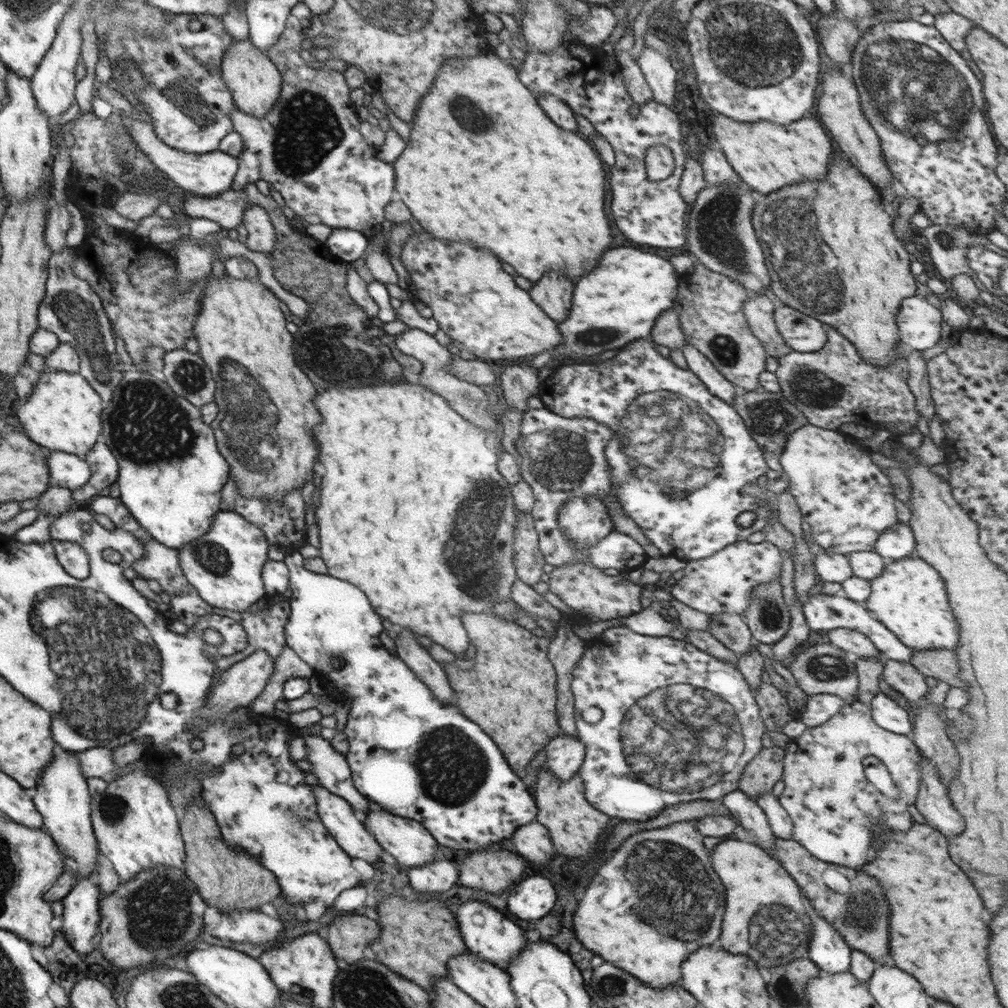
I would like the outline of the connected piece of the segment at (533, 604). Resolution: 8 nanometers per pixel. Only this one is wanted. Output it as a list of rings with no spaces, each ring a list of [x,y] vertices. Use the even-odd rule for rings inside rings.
[[[516,579],[512,586],[512,600],[519,604],[520,608],[531,614],[537,614],[552,622],[558,623],[563,614],[560,613],[544,596],[532,589],[531,586],[524,584],[520,579]]]

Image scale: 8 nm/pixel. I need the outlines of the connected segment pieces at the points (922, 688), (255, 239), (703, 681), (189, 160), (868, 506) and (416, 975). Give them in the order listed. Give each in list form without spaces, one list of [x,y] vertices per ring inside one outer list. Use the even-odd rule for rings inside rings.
[[[886,657],[881,677],[908,701],[916,704],[929,692],[925,676],[912,663]]]
[[[250,204],[241,223],[248,230],[248,237],[245,242],[248,249],[268,255],[274,252],[276,229],[274,229],[274,225],[264,208]]]
[[[624,625],[608,628],[586,645],[582,658],[572,671],[571,692],[577,736],[586,746],[582,766],[577,772],[584,783],[584,796],[594,808],[612,818],[648,822],[674,804],[721,799],[738,788],[742,771],[763,749],[762,736],[766,728],[760,716],[760,706],[742,672],[736,665],[710,656],[688,640],[670,636],[644,636]],[[590,706],[602,710],[602,719],[595,724],[582,719],[582,712]],[[674,714],[684,718],[682,722],[688,722],[688,726],[700,727],[694,731],[696,736],[700,736],[698,744],[694,735],[686,729],[685,724],[675,719]],[[656,723],[661,724],[671,738],[661,737],[659,729],[656,734],[656,729],[653,729],[658,726]]]
[[[110,81],[102,82],[98,85],[98,97],[109,102],[113,106],[115,114],[120,114],[130,120],[127,130],[130,138],[153,161],[159,172],[176,182],[184,191],[188,190],[194,195],[216,198],[216,196],[221,195],[222,192],[226,192],[233,186],[233,183],[236,181],[236,172],[240,168],[238,157],[230,156],[229,153],[222,151],[195,155],[194,153],[186,153],[170,147],[154,132],[153,123],[148,120],[148,115],[140,113],[122,93],[119,93],[114,88]]]
[[[808,424],[787,439],[781,455],[781,466],[789,481],[789,492],[799,506],[802,518],[810,524],[810,534],[822,549],[842,555],[852,552],[875,551],[876,540],[898,521],[895,491],[891,481],[880,467],[874,464],[871,450],[862,443],[854,445],[839,431],[827,430]]]
[[[389,895],[381,900],[376,911],[382,923],[381,936],[370,944],[370,948],[375,952],[377,962],[427,992],[434,990],[436,980],[450,977],[447,965],[452,958],[469,952],[455,914],[440,901],[408,902],[401,896]]]

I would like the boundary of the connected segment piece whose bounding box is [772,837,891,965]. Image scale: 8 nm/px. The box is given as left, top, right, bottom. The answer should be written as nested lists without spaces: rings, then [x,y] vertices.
[[[777,838],[774,853],[786,872],[798,883],[805,901],[824,918],[853,950],[866,954],[874,963],[886,965],[890,952],[890,904],[884,900],[882,886],[866,872],[830,864],[812,856],[798,841]]]

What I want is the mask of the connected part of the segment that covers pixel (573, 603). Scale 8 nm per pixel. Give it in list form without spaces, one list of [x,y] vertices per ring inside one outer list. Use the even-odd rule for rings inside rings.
[[[590,562],[573,563],[566,566],[558,566],[547,573],[545,581],[548,583],[549,591],[553,592],[564,602],[574,609],[574,612],[592,614],[598,618],[608,620],[611,618],[627,617],[642,610],[642,586],[632,583],[623,577],[608,576],[600,568],[596,568]]]

